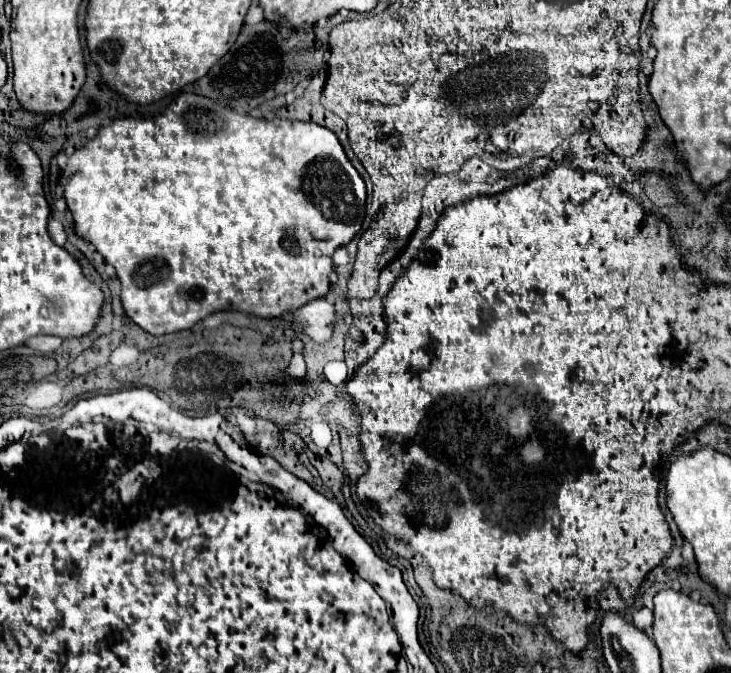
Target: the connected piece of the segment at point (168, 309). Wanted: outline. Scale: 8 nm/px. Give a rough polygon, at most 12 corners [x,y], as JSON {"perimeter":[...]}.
{"perimeter":[[180,94],[72,156],[154,336],[328,294],[366,186],[328,128]]}

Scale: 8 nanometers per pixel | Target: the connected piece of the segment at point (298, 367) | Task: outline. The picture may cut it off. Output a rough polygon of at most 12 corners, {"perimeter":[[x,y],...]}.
{"perimeter":[[300,351],[293,354],[288,374],[304,378],[306,364]]}

